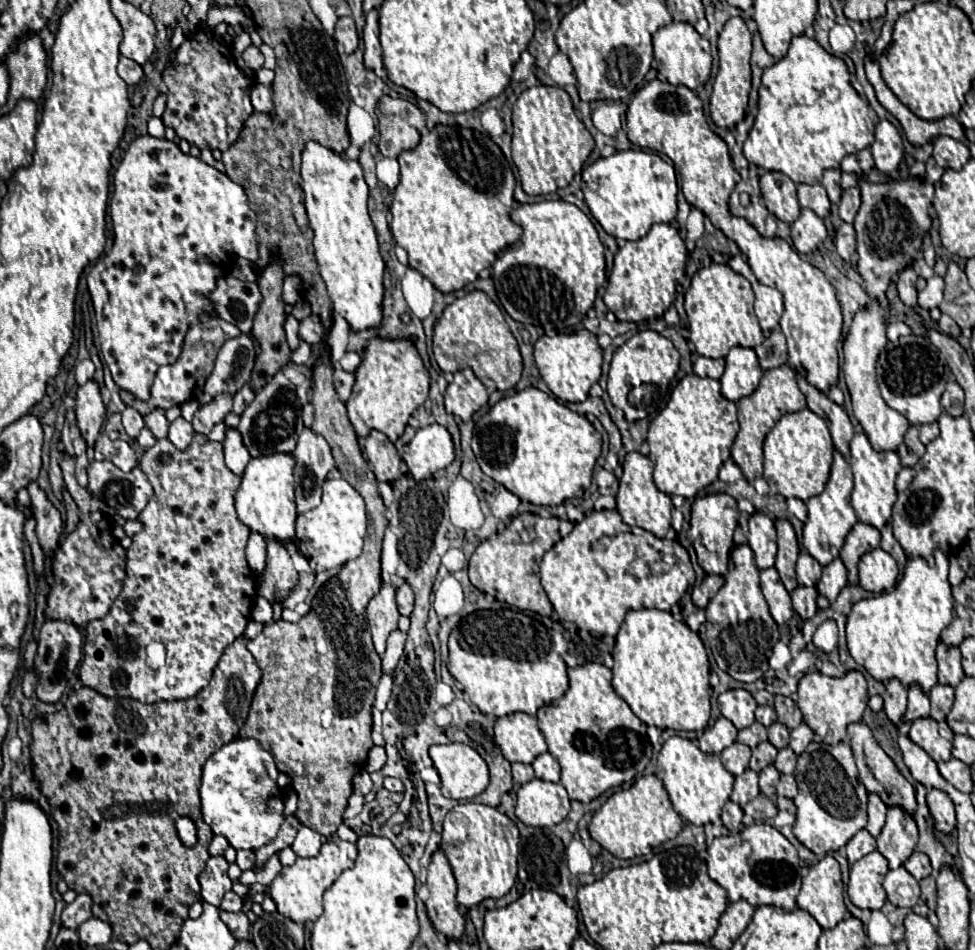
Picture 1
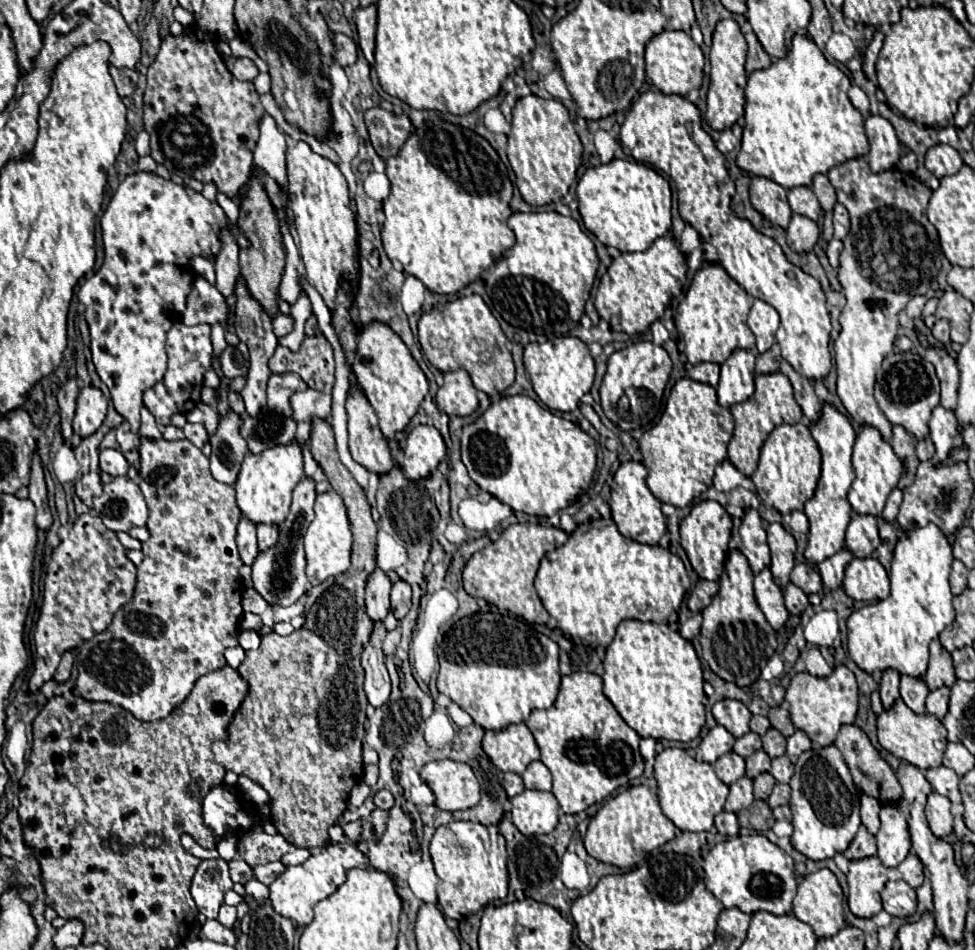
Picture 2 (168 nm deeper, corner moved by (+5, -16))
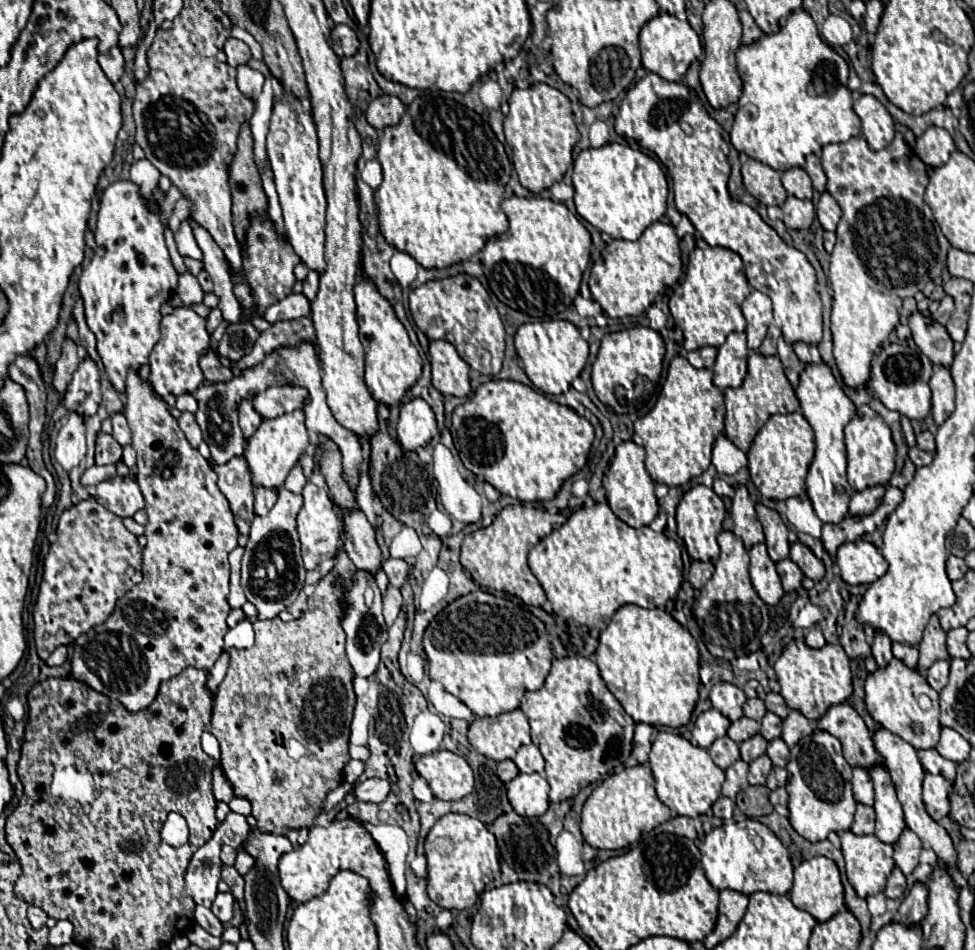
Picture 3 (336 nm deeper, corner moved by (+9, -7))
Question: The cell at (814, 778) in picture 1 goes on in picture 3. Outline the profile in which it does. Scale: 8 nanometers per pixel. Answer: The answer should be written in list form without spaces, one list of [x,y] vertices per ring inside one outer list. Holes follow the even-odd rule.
[[[815,731],[813,735],[803,737],[797,745],[791,747],[791,759],[787,763],[787,773],[789,773],[789,781],[787,781],[787,793],[789,793],[789,821],[793,825],[793,829],[805,837],[807,841],[821,841],[827,839],[827,835],[831,831],[835,833],[843,833],[851,827],[853,823],[853,815],[855,815],[857,802],[853,799],[853,791],[851,791],[851,767],[847,765],[843,753],[841,753],[841,743],[837,737],[833,737],[827,731]]]

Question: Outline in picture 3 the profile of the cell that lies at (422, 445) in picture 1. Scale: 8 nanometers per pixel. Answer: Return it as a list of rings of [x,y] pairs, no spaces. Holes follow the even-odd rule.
[[[417,397],[401,405],[397,437],[405,451],[415,451],[417,447],[427,445],[435,433],[437,433],[435,413],[425,399]]]

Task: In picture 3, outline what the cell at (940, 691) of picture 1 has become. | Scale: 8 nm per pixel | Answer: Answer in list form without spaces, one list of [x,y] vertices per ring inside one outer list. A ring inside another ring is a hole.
[[[941,659],[941,661],[935,661],[929,669],[927,669],[927,681],[929,685],[935,689],[935,691],[941,691],[947,681],[949,681],[949,661],[947,659]]]

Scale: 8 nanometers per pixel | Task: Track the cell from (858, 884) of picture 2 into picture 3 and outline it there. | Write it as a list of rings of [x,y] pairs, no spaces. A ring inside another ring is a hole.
[[[845,831],[841,835],[841,851],[843,851],[845,863],[847,863],[847,879],[859,897],[877,895],[879,891],[885,889],[887,875],[895,867],[893,845],[879,841],[875,835],[855,835],[853,831]]]

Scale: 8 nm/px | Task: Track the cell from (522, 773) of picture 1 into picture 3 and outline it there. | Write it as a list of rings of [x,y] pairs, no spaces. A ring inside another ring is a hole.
[[[505,759],[499,763],[499,769],[497,769],[497,775],[503,779],[503,783],[509,783],[513,777],[517,777],[519,769],[515,767],[515,763],[511,759]]]

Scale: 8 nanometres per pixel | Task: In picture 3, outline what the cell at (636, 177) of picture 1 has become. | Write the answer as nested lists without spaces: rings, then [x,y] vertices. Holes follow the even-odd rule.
[[[607,143],[599,149],[583,149],[575,159],[572,174],[577,213],[595,229],[613,239],[635,241],[667,209],[668,184],[660,164],[639,149],[621,143]]]

